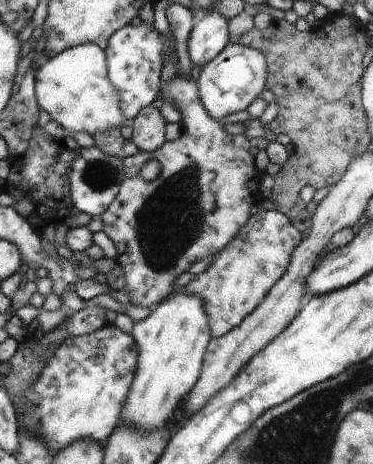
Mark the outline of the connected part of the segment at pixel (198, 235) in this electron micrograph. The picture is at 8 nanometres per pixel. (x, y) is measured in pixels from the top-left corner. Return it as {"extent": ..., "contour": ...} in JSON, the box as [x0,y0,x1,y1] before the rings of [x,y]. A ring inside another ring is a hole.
{"extent":[100,34,264,306],"contour":[[[160,34],[164,38],[166,50],[162,56],[162,64],[165,64],[170,57],[174,58],[176,72],[174,77],[168,81],[166,86],[161,86],[164,96],[172,100],[180,116],[183,131],[180,137],[172,141],[166,141],[162,148],[156,152],[138,152],[131,157],[123,158],[124,179],[120,182],[119,194],[112,201],[111,206],[100,219],[103,222],[104,231],[118,252],[115,258],[116,263],[122,268],[126,286],[124,291],[134,306],[152,306],[163,301],[168,294],[172,294],[176,286],[176,278],[183,272],[188,271],[192,264],[203,260],[208,256],[220,253],[226,248],[228,242],[236,238],[236,234],[247,226],[252,218],[252,210],[261,207],[264,198],[264,172],[256,165],[256,156],[252,155],[252,141],[246,134],[230,134],[224,126],[215,121],[204,108],[203,101],[199,95],[199,87],[192,80],[192,76],[184,75],[180,69],[176,44],[168,36]],[[149,161],[158,161],[160,172],[152,182],[144,180],[140,171]]]}

